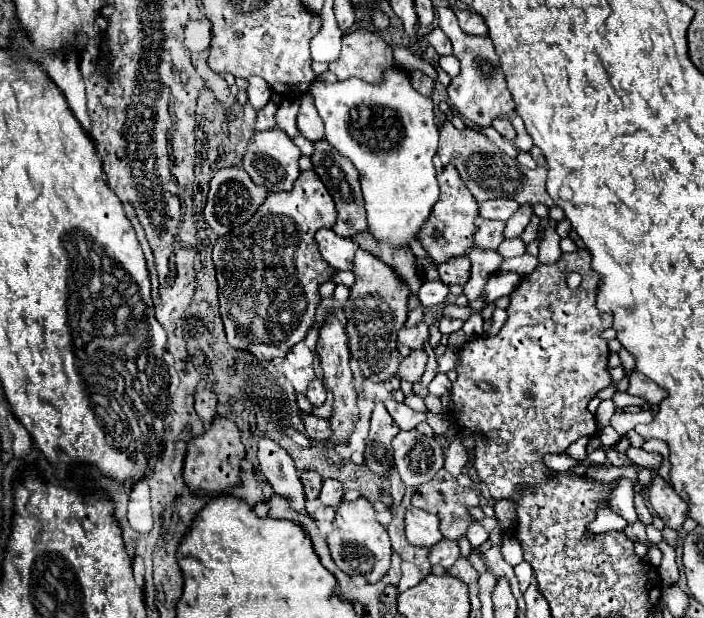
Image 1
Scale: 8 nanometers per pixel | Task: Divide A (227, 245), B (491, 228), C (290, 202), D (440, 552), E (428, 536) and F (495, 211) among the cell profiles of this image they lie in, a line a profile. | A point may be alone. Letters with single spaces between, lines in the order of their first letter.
A C
B
D
E
F

